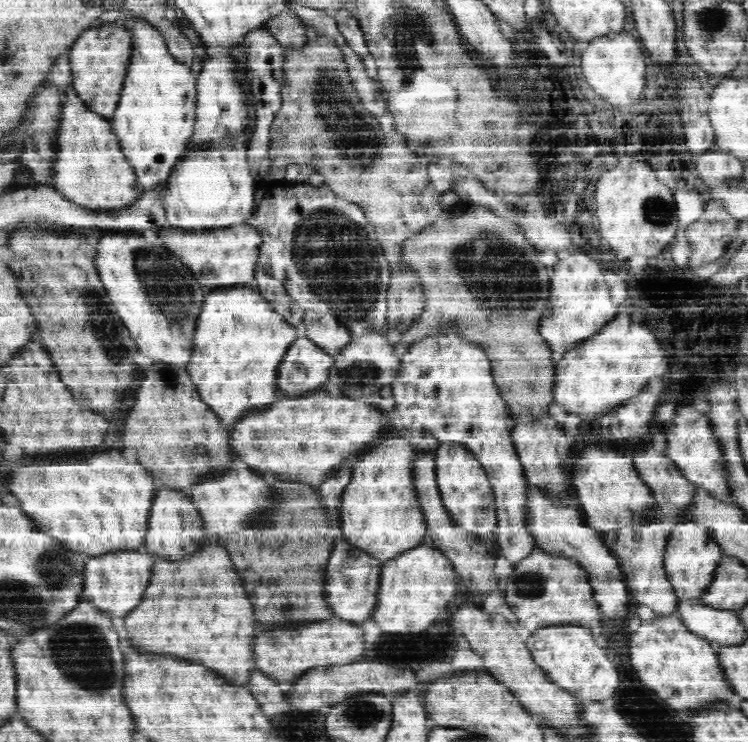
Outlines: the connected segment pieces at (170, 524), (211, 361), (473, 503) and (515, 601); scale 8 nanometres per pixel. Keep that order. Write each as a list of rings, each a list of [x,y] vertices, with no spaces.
[[[168,489],[158,491],[151,510],[151,521],[145,540],[148,553],[156,554],[170,562],[180,562],[200,552],[204,544],[209,543],[210,536],[212,532],[204,526],[200,511],[195,507],[189,495]]]
[[[254,285],[214,290],[206,296],[203,310],[189,373],[202,400],[224,420],[224,426],[236,426],[246,414],[278,402],[278,368],[302,328],[290,326]]]
[[[449,440],[437,446],[435,452],[437,481],[445,507],[464,529],[476,534],[496,533],[497,504],[495,492],[483,464],[467,446]]]
[[[536,547],[532,556],[510,575],[503,594],[518,623],[532,633],[536,628],[552,624],[584,624],[585,628],[591,629],[600,626],[602,620],[599,602],[594,600],[596,591],[580,561],[557,552],[548,552],[542,547]]]

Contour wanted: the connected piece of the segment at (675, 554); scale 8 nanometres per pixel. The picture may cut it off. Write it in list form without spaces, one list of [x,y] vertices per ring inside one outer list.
[[[694,520],[678,523],[671,534],[672,538],[667,540],[665,552],[666,572],[668,572],[670,583],[680,598],[688,600],[698,598],[700,600],[710,592],[710,588],[714,584],[720,561],[725,556],[724,548],[714,542],[714,536],[707,526],[696,524]]]

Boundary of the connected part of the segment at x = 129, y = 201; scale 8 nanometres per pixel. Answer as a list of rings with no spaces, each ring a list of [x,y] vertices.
[[[68,90],[64,100],[64,122],[59,132],[61,151],[55,164],[55,188],[74,204],[95,214],[124,212],[144,194],[134,168],[125,157],[111,124],[105,117],[87,109],[85,103]]]

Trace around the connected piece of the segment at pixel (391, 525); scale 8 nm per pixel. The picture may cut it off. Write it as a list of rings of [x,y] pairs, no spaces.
[[[398,435],[376,443],[371,451],[354,462],[350,484],[342,495],[341,539],[384,561],[422,545],[428,529],[415,485],[414,467],[417,458],[418,453],[413,444]]]

